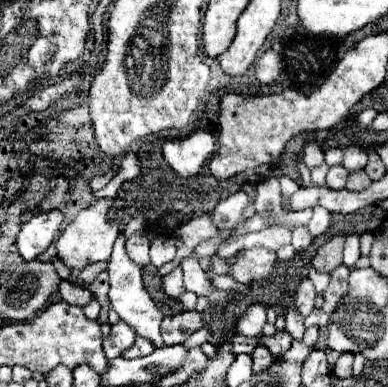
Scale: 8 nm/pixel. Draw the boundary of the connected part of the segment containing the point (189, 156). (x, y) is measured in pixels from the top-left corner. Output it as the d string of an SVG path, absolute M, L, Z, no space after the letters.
M196 130L182 140L164 142L164 160L180 178L196 178L206 160L216 154L216 140L206 130Z

